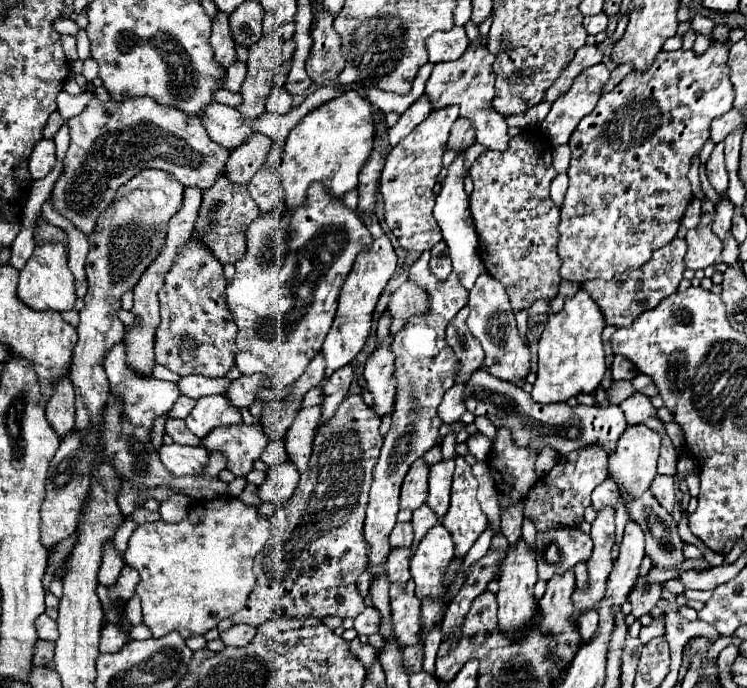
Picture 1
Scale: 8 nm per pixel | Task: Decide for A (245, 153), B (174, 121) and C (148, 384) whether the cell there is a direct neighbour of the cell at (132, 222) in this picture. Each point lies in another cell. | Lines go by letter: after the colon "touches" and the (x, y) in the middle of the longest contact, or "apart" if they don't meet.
A: apart
B: touches (129, 180)
C: touches (104, 366)

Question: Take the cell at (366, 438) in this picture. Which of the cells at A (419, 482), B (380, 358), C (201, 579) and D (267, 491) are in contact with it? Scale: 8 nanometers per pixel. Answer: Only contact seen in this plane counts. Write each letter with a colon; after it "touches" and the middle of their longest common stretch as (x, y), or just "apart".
A: apart
B: touches (375, 414)
C: touches (253, 570)
D: touches (292, 493)

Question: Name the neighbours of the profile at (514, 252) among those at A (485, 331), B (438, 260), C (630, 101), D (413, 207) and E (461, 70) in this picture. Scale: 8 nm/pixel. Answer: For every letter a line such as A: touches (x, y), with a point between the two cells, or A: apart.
A: touches (504, 290)
B: apart
C: touches (556, 245)
D: apart
E: touches (501, 150)

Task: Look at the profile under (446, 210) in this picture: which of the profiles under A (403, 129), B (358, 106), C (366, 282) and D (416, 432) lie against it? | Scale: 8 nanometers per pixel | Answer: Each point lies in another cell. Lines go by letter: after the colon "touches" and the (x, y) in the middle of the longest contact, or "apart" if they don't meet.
A: apart
B: apart
C: apart
D: touches (460, 281)

